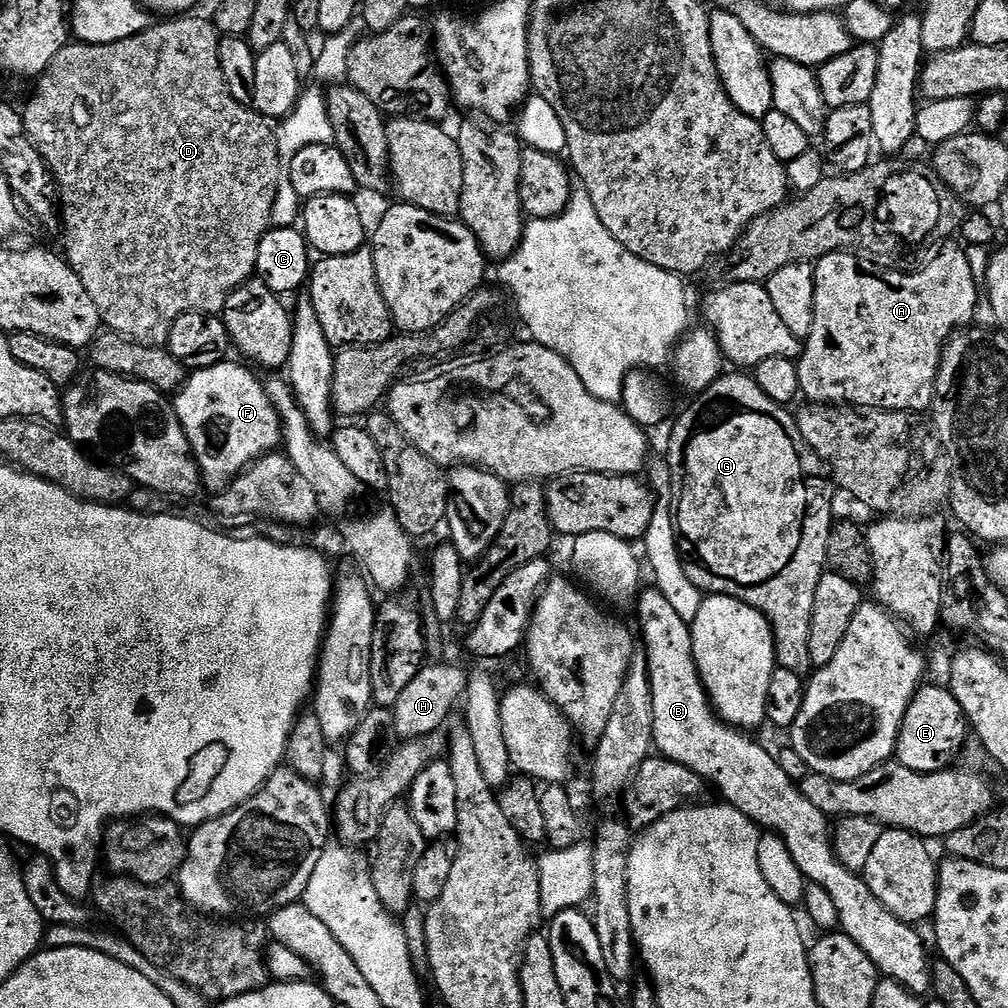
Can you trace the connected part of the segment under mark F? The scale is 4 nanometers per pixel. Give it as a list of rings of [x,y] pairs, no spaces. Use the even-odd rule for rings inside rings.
[[[229,358],[209,368],[195,369],[174,396],[176,417],[178,422],[182,422],[182,430],[186,430],[186,438],[196,456],[196,465],[200,467],[203,487],[209,488],[212,494],[225,492],[249,464],[277,451],[282,444],[280,415],[270,402],[267,387],[262,380],[260,384],[259,378],[255,376],[257,373],[251,367],[243,363],[235,364],[234,360]]]

